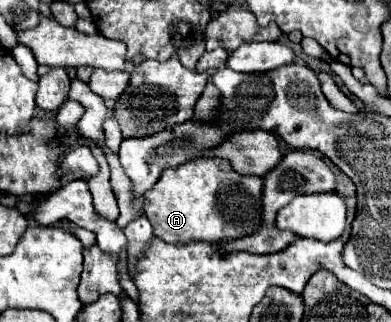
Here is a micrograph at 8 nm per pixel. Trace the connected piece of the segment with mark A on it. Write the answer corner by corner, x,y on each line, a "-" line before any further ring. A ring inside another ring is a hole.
197,157
197,161
189,161
185,165
179,165
177,169
165,169
159,177
159,181
155,183
155,187
151,191
145,193
145,215
147,219
151,221
153,225
153,233
157,237
161,237
163,241
167,243
187,243
189,239
191,241
209,241
209,243
217,243
217,241
233,241
233,239
241,239
241,237
247,237
247,235
253,235
263,223
261,223
261,191
263,191
263,181
261,177
255,177
255,175
239,175
237,171
233,171
233,167
229,165
229,161
225,159
217,159
217,157

